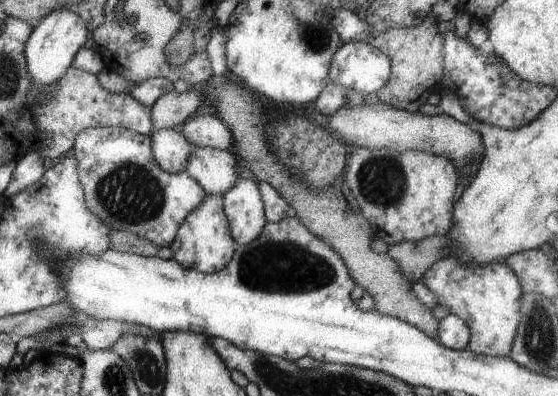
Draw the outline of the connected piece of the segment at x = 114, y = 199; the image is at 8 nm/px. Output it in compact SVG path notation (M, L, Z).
M124 127L87 128L78 135L71 155L78 159L78 175L86 191L88 209L96 217L100 217L102 223L108 223L112 231L136 233L160 248L170 248L186 217L194 209L198 209L198 205L206 199L206 191L187 172L172 174L164 171L156 163L152 151L152 139L154 139L152 134L142 135L133 130L128 131Z

